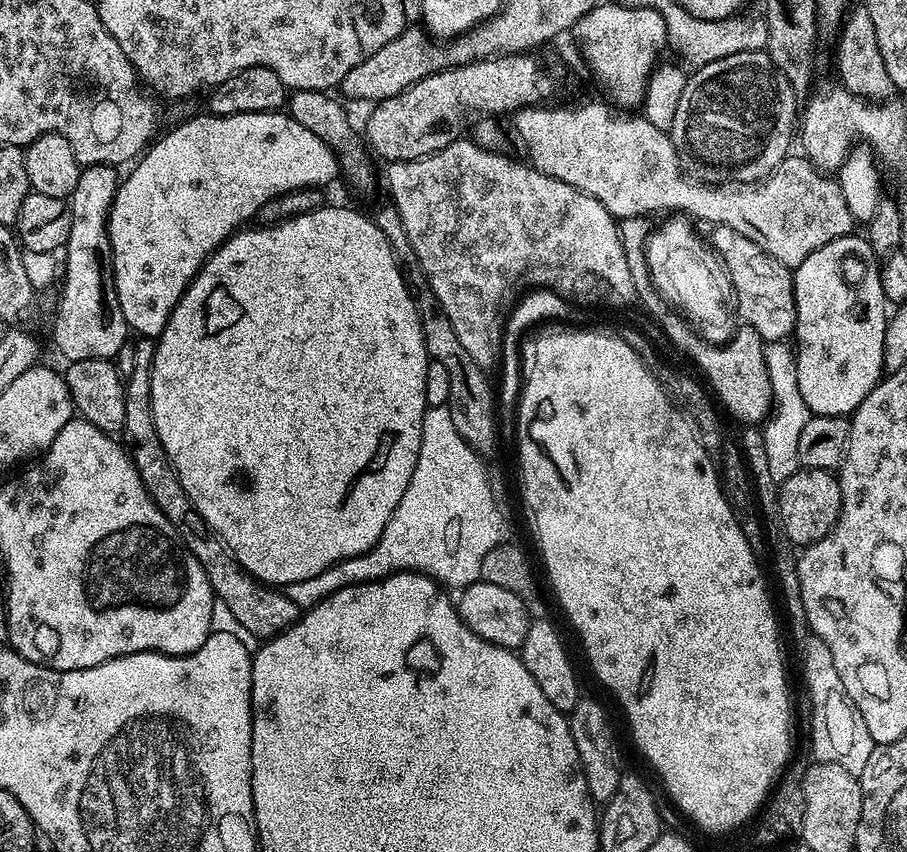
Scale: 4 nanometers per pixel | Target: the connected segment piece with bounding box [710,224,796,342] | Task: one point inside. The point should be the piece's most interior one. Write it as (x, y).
(765, 295)

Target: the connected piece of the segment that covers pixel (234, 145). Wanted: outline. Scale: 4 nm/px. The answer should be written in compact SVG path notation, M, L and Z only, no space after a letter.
M283 111L251 112L250 114L234 114L233 116L203 115L196 116L193 120L188 120L185 124L178 125L177 128L172 129L164 137L161 135L135 161L134 167L136 169L125 180L123 177L122 183L117 187L112 208L108 212L106 231L108 233L108 241L112 247L112 276L116 280L118 302L122 306L122 314L126 318L129 329L140 338L158 338L162 335L166 322L174 310L174 306L182 298L182 294L188 289L189 284L192 283L192 279L200 273L201 266L208 261L209 256L233 232L237 231L241 226L247 225L255 217L257 210L266 202L270 202L276 196L286 194L290 190L298 190L299 188L324 188L328 186L328 183L335 176L338 176L338 157L334 149L326 142L322 142L322 138L318 138L318 134L314 134L314 130L306 130L306 126L294 122L291 116L285 114Z

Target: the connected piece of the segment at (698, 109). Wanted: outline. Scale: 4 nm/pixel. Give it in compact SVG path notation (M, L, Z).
M767 51L720 58L697 67L688 76L682 98L678 98L678 110L674 110L674 122L670 129L672 144L681 157L693 156L716 172L733 172L737 181L756 182L752 180L760 180L772 171L773 175L785 163L784 155L788 147L794 144L794 129L798 124L796 96L797 89L792 88L786 74L774 66Z

